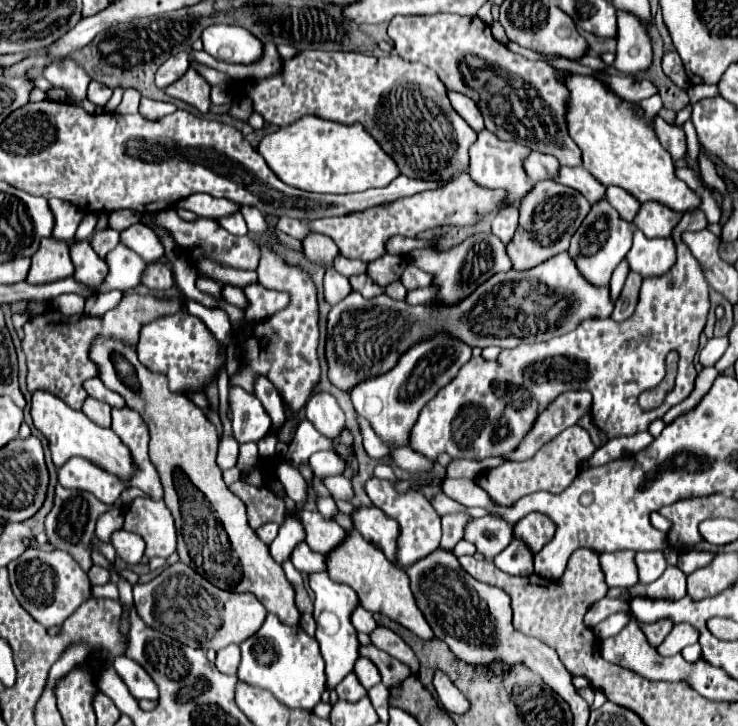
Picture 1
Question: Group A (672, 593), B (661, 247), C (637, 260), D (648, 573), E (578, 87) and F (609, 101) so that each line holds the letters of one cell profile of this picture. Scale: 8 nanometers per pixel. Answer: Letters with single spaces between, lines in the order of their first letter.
A
B C
D
E F

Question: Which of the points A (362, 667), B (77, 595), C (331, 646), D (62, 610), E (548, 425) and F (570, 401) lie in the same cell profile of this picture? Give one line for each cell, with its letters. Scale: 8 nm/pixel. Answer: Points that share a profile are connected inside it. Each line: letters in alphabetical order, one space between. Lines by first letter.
A
B D
C
E F

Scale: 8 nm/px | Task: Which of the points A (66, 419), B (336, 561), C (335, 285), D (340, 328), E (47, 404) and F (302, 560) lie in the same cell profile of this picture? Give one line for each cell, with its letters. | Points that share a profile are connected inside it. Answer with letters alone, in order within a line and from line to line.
A E
B
C
D
F

